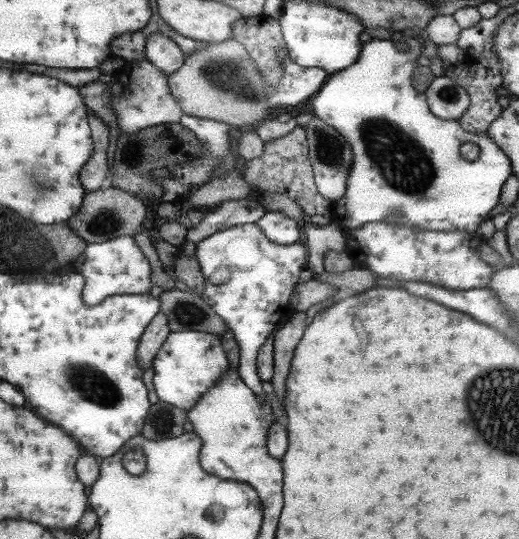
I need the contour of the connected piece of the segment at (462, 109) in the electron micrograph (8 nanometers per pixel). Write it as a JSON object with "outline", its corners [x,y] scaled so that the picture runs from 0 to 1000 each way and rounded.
{"outline":[[[855,139],[840,143],[817,174],[830,206],[852,224],[882,224],[908,200],[908,182],[900,167]]]}

